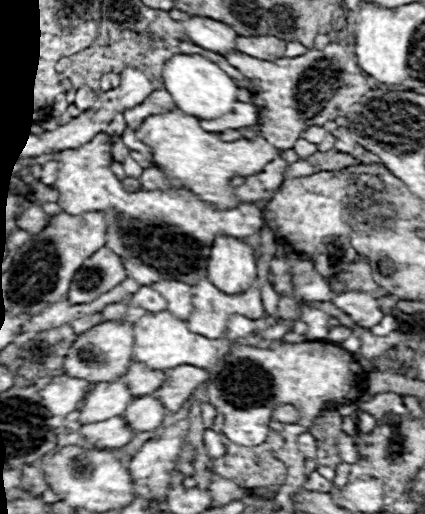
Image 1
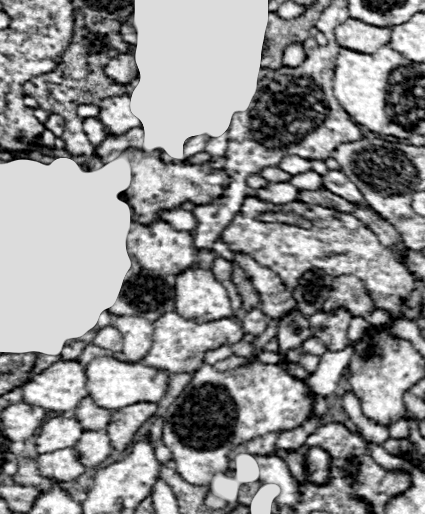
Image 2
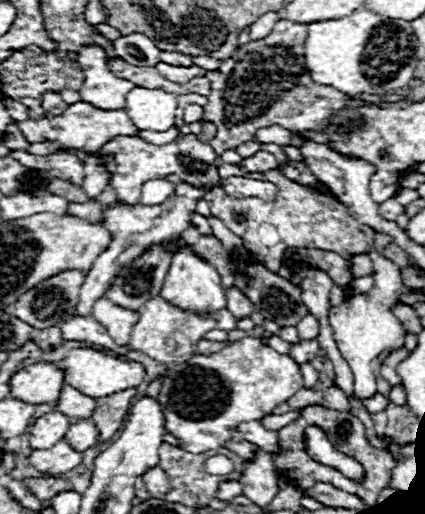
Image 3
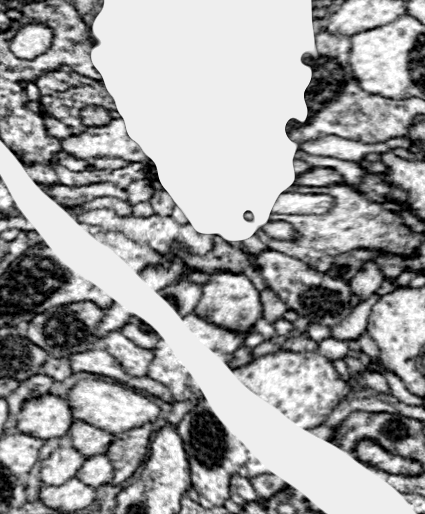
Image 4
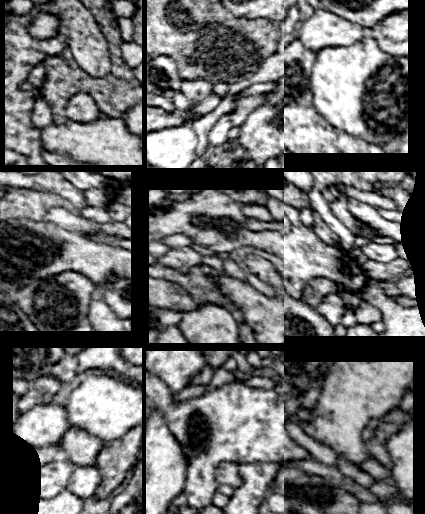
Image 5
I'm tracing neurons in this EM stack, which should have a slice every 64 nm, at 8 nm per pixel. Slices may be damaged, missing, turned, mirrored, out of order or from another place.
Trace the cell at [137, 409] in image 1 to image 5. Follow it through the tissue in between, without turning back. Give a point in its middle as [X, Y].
[84, 482]

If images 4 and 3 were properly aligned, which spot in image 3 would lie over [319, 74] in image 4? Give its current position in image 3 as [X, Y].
[276, 64]

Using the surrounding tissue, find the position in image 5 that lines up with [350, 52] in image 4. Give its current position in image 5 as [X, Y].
[316, 62]

